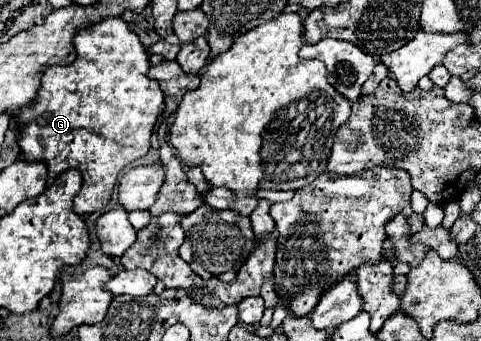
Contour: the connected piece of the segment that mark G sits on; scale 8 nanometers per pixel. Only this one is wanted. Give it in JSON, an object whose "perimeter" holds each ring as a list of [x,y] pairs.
{"perimeter":[[[109,17],[97,25],[81,29],[75,35],[73,45],[77,59],[71,65],[49,67],[43,73],[37,103],[29,109],[29,119],[19,119],[19,145],[27,161],[45,161],[49,169],[47,185],[51,185],[57,175],[71,167],[81,171],[83,187],[81,193],[77,193],[73,199],[73,207],[79,215],[87,215],[107,205],[121,169],[149,151],[149,139],[165,103],[157,81],[147,77],[151,67],[149,53],[145,51],[137,33],[133,33],[121,17]]]}

